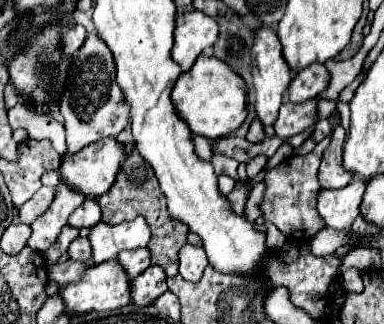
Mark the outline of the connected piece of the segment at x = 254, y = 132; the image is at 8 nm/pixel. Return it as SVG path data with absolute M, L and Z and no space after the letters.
M253 119L253 123L251 123L245 139L251 141L251 143L261 143L265 139L265 131L263 131L263 125L261 125L259 119Z

